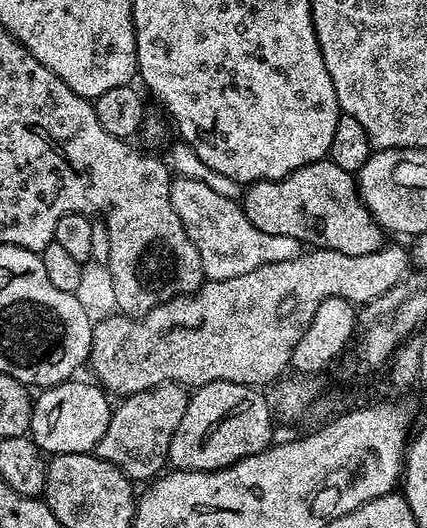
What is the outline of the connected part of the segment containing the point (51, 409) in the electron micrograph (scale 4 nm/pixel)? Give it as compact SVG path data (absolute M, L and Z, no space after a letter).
M70 379L61 385L50 385L36 394L29 433L33 442L46 455L92 453L99 439L103 439L103 431L107 431L111 404L105 398L106 390L100 384L88 385L85 381L77 380Z

